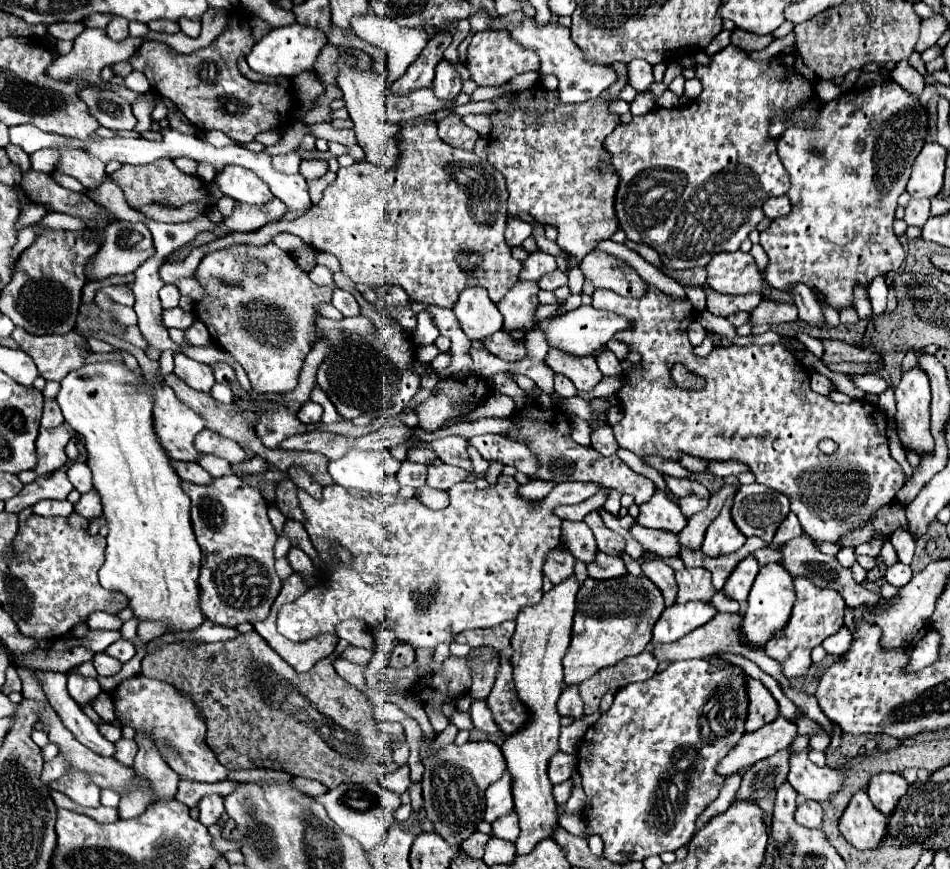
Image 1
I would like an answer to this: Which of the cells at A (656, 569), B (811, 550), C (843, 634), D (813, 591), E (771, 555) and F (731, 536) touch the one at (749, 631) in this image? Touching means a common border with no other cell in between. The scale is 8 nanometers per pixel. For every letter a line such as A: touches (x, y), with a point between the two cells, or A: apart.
A: apart
B: touches (787, 570)
C: apart
D: touches (790, 613)
E: touches (770, 563)
F: apart

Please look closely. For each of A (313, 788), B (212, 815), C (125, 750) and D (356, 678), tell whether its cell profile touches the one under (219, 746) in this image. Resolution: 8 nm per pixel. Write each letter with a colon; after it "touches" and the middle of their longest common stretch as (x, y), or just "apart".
A: touches (313, 778)
B: apart
C: apart
D: touches (346, 681)

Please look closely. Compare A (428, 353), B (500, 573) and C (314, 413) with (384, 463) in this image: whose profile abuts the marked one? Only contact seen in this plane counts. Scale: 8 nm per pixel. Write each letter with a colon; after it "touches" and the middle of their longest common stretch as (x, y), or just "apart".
A: apart
B: touches (387, 494)
C: apart

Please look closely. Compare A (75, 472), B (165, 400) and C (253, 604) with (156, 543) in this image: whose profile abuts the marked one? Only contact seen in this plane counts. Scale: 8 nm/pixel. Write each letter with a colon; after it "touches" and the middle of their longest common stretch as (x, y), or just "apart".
A: touches (91, 474)
B: touches (153, 422)
C: touches (190, 514)

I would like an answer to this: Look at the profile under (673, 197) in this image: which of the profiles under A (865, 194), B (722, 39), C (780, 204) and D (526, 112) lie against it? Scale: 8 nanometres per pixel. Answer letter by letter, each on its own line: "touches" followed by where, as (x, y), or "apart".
A: touches (783, 166)
B: touches (719, 50)
C: touches (767, 200)
D: touches (617, 173)

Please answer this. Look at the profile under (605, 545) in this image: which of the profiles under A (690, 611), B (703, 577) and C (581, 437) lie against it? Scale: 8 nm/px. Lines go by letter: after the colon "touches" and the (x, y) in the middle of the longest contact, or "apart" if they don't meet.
A: apart
B: apart
C: apart

